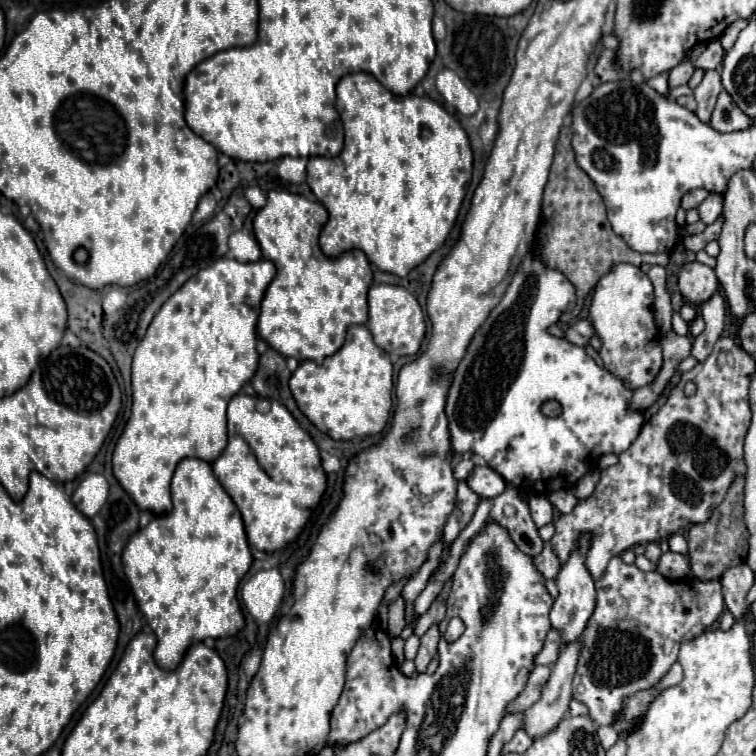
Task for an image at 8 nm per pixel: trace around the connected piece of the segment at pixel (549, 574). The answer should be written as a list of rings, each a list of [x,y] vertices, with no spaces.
[[[544,544],[544,550],[534,558],[534,564],[538,568],[538,572],[548,580],[548,578],[556,578],[556,574],[560,572],[560,562],[554,556],[552,548],[548,544]]]

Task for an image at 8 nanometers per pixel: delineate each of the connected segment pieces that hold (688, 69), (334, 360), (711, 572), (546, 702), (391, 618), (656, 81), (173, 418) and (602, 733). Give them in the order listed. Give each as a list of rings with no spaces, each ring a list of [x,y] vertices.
[[[682,62],[676,68],[672,68],[670,70],[670,88],[688,84],[688,80],[692,78],[692,72],[694,72],[694,66],[690,62]]]
[[[354,324],[348,328],[346,342],[336,354],[324,358],[322,364],[304,360],[298,366],[298,370],[290,378],[290,390],[302,414],[306,414],[306,418],[320,432],[328,434],[334,440],[354,440],[360,436],[378,434],[384,430],[390,416],[390,408],[392,408],[392,362],[388,354],[374,344],[370,330],[366,326]]]
[[[744,476],[734,478],[734,482],[730,484],[724,502],[712,512],[712,516],[704,522],[704,524],[694,524],[688,532],[688,556],[690,556],[690,576],[698,578],[698,580],[716,580],[720,578],[720,574],[730,568],[730,566],[738,566],[746,560],[748,556],[748,530],[744,524]]]
[[[578,640],[568,644],[556,664],[552,664],[552,674],[542,688],[540,700],[524,712],[524,732],[530,738],[546,736],[550,728],[558,726],[558,720],[568,712],[572,700],[572,676],[578,664]]]
[[[402,596],[388,606],[388,626],[390,626],[388,628],[388,638],[390,640],[398,638],[400,632],[402,632],[402,628],[406,626],[406,620],[404,620],[404,600],[402,600]]]
[[[662,72],[662,74],[654,76],[654,78],[650,78],[648,84],[650,84],[658,94],[666,96],[666,94],[668,94],[668,72]]]
[[[224,256],[176,290],[150,322],[132,358],[132,414],[112,454],[116,480],[140,510],[152,514],[170,512],[170,476],[178,460],[194,456],[214,462],[222,454],[222,448],[226,448],[226,404],[254,376],[254,368],[258,366],[258,304],[272,278],[274,264],[266,258],[242,264]]]
[[[606,726],[606,728],[598,728],[598,738],[604,746],[604,750],[608,750],[616,740],[618,740],[618,732],[612,728],[612,726]]]

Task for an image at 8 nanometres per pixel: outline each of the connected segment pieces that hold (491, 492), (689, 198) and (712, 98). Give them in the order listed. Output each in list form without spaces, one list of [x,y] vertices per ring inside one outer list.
[[[476,466],[466,482],[480,498],[496,498],[506,488],[506,480],[488,466]]]
[[[696,188],[696,190],[690,190],[684,194],[682,198],[682,208],[684,210],[690,210],[690,208],[698,208],[698,204],[708,196],[708,192],[704,188]]]
[[[706,70],[702,82],[694,90],[694,96],[696,96],[696,102],[698,102],[696,116],[702,122],[710,120],[710,112],[714,110],[714,104],[716,104],[716,98],[718,98],[720,90],[722,90],[720,72],[718,70]]]

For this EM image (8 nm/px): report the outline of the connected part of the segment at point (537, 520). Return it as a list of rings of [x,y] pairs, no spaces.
[[[532,494],[530,500],[528,500],[528,506],[530,506],[530,512],[532,512],[532,520],[534,524],[540,528],[548,522],[552,522],[552,514],[554,514],[554,508],[550,504],[550,500],[542,494]]]

